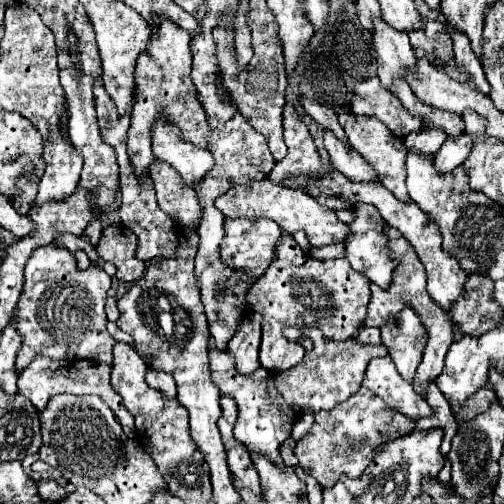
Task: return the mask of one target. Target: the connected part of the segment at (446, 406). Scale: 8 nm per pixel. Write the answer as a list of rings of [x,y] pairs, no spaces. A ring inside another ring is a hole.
[[[428,381],[428,391],[424,391],[424,399],[428,401],[428,405],[434,409],[434,415],[428,419],[418,419],[412,431],[430,431],[430,429],[442,429],[444,431],[444,441],[442,441],[442,455],[446,455],[450,451],[450,443],[452,437],[458,431],[458,425],[452,417],[450,411],[450,403],[448,399],[440,393],[438,385],[434,381]]]

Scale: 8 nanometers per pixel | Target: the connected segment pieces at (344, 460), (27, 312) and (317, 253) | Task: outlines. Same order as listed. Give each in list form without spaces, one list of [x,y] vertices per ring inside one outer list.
[[[360,387],[352,397],[348,397],[348,401],[336,405],[336,409],[320,411],[314,415],[314,425],[310,433],[298,441],[294,455],[298,457],[298,463],[304,465],[304,469],[316,477],[322,487],[332,487],[342,473],[352,479],[360,477],[368,467],[374,451],[386,441],[406,435],[412,425],[414,421],[396,411],[388,411],[380,397],[376,397],[366,387]]]
[[[60,245],[38,247],[24,269],[24,291],[18,301],[18,331],[24,339],[16,357],[16,371],[22,373],[36,357],[44,355],[52,361],[74,363],[78,359],[112,363],[116,341],[106,331],[106,293],[110,275],[102,267],[90,265],[86,271],[76,267],[72,253]]]
[[[336,243],[336,245],[326,245],[326,247],[314,247],[310,251],[310,257],[312,259],[320,259],[320,261],[344,257],[344,245],[342,243]]]

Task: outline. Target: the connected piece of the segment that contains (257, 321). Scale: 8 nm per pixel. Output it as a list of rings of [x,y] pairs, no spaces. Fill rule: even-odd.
[[[260,313],[248,315],[248,319],[242,321],[236,337],[228,345],[228,351],[234,357],[236,371],[242,373],[242,375],[250,375],[256,369],[260,369],[260,361],[258,361],[260,325],[262,325],[262,315]]]

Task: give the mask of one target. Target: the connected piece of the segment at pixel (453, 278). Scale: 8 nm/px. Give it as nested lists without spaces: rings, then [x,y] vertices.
[[[330,171],[328,175],[324,175],[322,179],[318,179],[314,185],[308,187],[308,193],[312,197],[316,197],[324,207],[338,211],[338,209],[352,209],[356,203],[370,203],[374,205],[380,215],[384,217],[384,221],[392,227],[396,227],[414,247],[414,251],[418,253],[420,261],[426,267],[426,277],[428,277],[428,295],[450,315],[452,303],[464,295],[464,285],[466,285],[466,273],[460,269],[458,261],[442,251],[442,237],[438,233],[438,227],[428,219],[428,215],[416,205],[416,203],[402,203],[398,201],[384,185],[378,183],[350,183],[342,173],[338,171]]]

